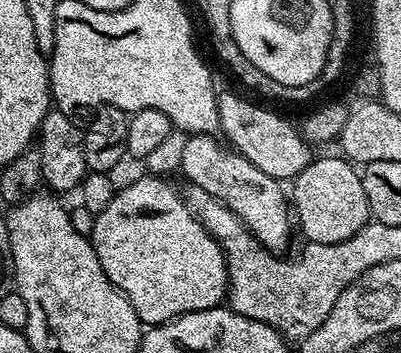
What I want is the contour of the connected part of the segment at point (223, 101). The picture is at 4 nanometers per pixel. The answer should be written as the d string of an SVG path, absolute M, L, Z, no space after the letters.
M221 92L216 99L218 115L220 116L219 132L225 133L227 144L240 153L258 171L266 171L266 175L284 183L295 179L303 169L314 160L313 146L301 136L301 130L292 126L284 117L239 97L236 93Z

